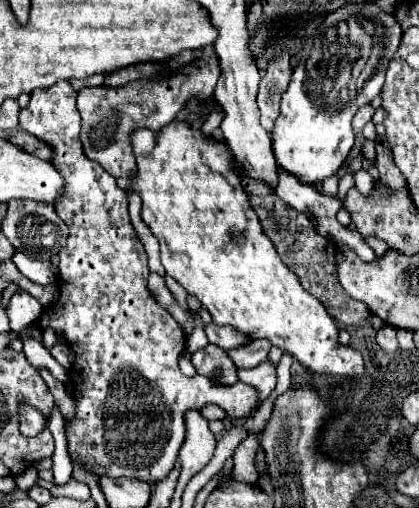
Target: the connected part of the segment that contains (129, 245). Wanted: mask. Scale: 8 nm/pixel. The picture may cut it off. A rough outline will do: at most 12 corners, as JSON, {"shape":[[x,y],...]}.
{"shape":[[69,81],[19,125],[67,181],[59,299],[75,345],[69,455],[155,483],[185,413],[259,391],[185,377],[127,193],[83,153]]}

